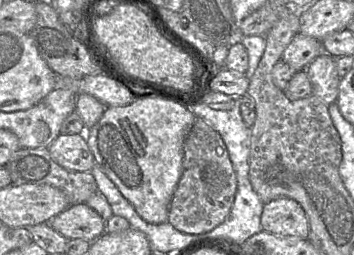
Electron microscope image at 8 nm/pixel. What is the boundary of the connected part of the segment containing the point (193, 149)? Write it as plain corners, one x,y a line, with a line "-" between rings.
196,117
184,141
183,171
170,203
168,222
183,233
208,233
230,214
237,188
236,173
223,139
206,120

